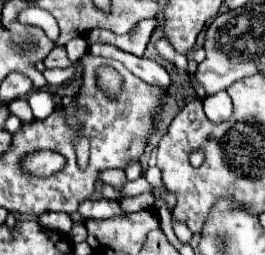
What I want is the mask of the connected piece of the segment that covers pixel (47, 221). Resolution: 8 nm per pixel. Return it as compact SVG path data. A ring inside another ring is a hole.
M43 212L39 216L39 224L43 228L63 230L63 234L69 234L69 230L73 226L73 220L71 220L71 214L67 214L67 212Z

